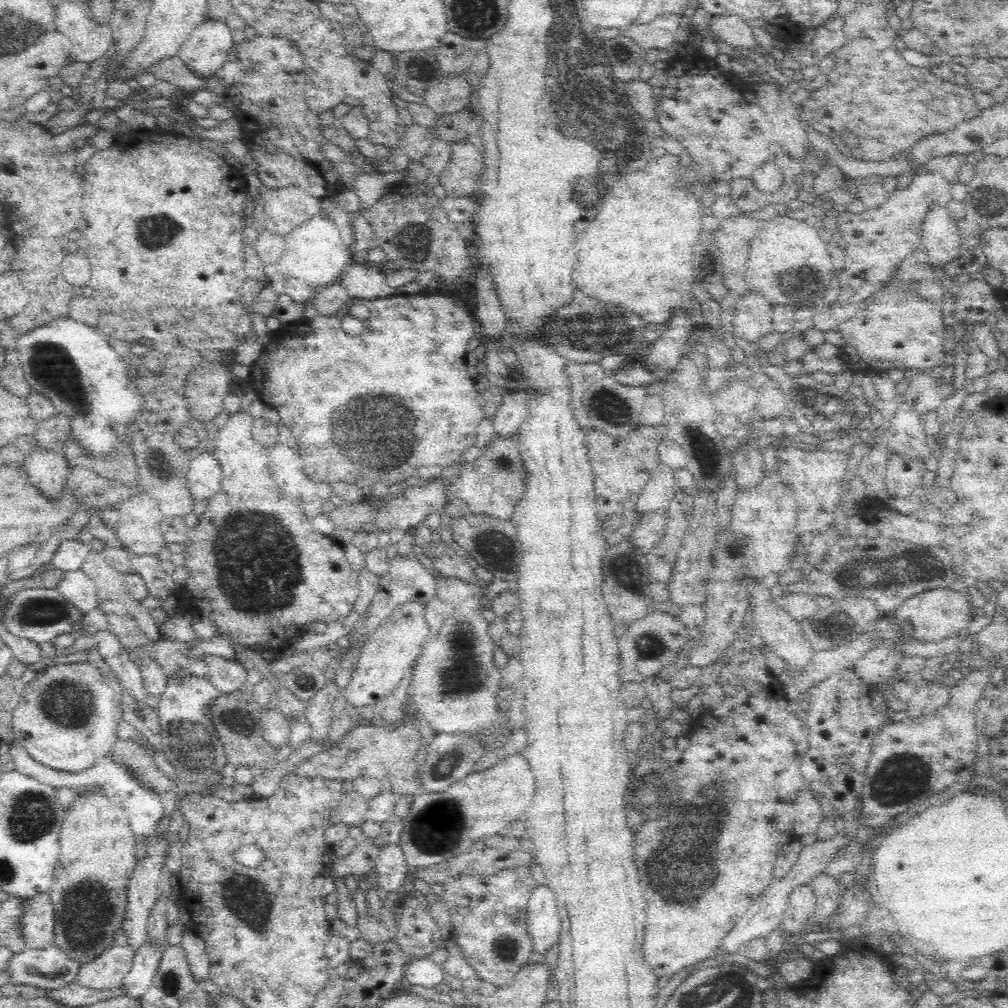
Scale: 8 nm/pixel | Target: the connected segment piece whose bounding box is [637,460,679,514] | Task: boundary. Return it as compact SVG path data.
M660 460L657 464L658 468L651 471L645 490L641 492L637 500L639 512L642 512L642 514L648 512L648 510L667 508L674 492L679 488L674 476L676 470Z

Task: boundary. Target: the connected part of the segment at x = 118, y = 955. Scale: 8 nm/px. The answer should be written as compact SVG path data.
M114 946L79 968L76 982L90 990L109 991L121 988L122 980L133 964L128 946Z

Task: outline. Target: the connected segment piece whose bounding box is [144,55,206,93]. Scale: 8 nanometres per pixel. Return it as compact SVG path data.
M171 55L145 69L146 74L152 74L158 80L166 80L178 89L191 93L204 89L205 77L193 73L188 66L177 56Z

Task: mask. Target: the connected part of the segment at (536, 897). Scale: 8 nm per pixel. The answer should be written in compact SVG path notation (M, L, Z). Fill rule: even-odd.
M538 886L532 890L526 910L526 924L536 952L544 952L554 940L558 940L560 918L550 888Z

